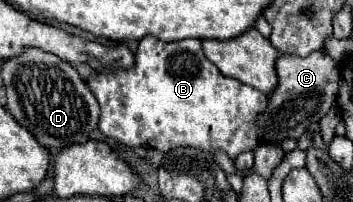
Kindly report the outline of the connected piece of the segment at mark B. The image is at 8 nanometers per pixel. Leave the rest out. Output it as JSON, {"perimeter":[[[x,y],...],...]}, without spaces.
{"perimeter":[[[144,38],[132,70],[94,74],[88,86],[100,104],[100,130],[128,146],[150,146],[162,152],[176,146],[222,150],[234,160],[240,152],[256,150],[264,142],[264,130],[256,124],[256,116],[266,110],[268,96],[238,80],[224,78],[204,56],[198,38],[178,42]]]}

